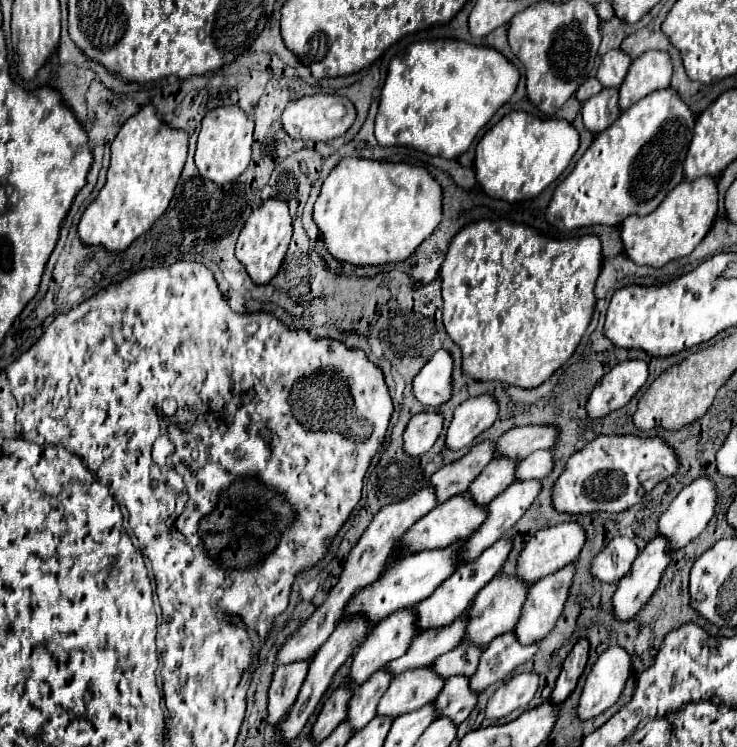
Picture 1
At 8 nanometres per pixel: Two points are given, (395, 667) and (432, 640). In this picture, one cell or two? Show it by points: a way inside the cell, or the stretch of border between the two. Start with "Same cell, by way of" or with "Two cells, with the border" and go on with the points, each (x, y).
Same cell, by way of (415, 655)

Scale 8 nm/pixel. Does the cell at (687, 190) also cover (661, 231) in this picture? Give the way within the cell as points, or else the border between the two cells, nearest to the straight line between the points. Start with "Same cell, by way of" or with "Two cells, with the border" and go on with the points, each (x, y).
Same cell, by way of (669, 205)

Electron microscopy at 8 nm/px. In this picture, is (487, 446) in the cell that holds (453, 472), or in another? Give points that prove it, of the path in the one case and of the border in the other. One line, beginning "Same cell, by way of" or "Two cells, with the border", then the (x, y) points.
Same cell, by way of (469, 460)

